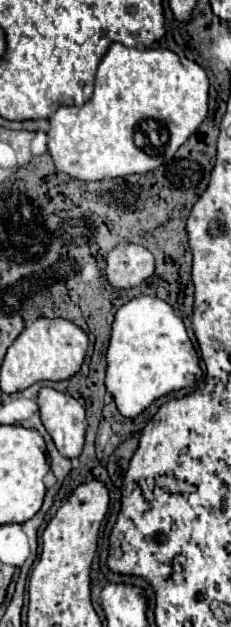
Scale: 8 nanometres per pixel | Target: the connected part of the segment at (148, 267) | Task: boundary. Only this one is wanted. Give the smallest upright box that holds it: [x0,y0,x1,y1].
[105,244,153,288]

